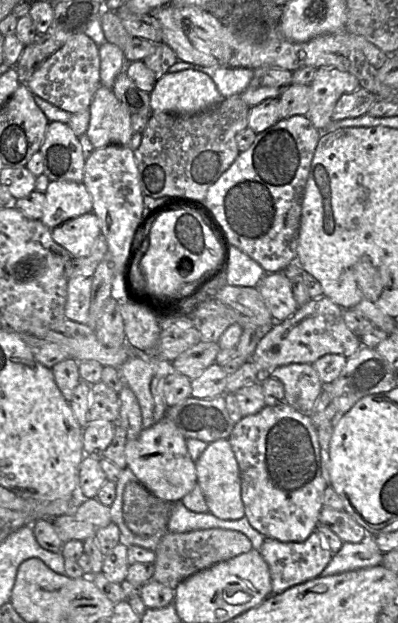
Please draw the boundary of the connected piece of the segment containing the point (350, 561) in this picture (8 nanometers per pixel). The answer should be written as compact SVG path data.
M344 542L340 550L333 555L320 577L336 575L347 571L369 568L379 565L382 552L374 552L362 543Z

